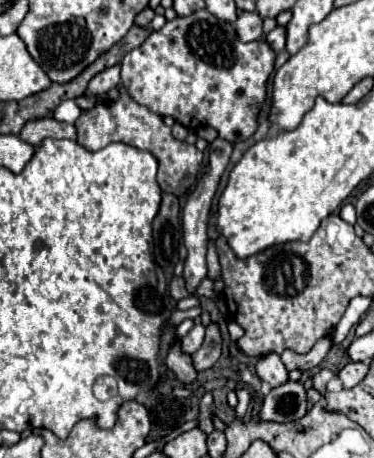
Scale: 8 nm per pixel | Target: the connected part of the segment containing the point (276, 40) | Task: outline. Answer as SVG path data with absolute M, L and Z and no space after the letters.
M275 27L267 37L265 41L271 45L273 51L283 51L285 49L285 27Z

